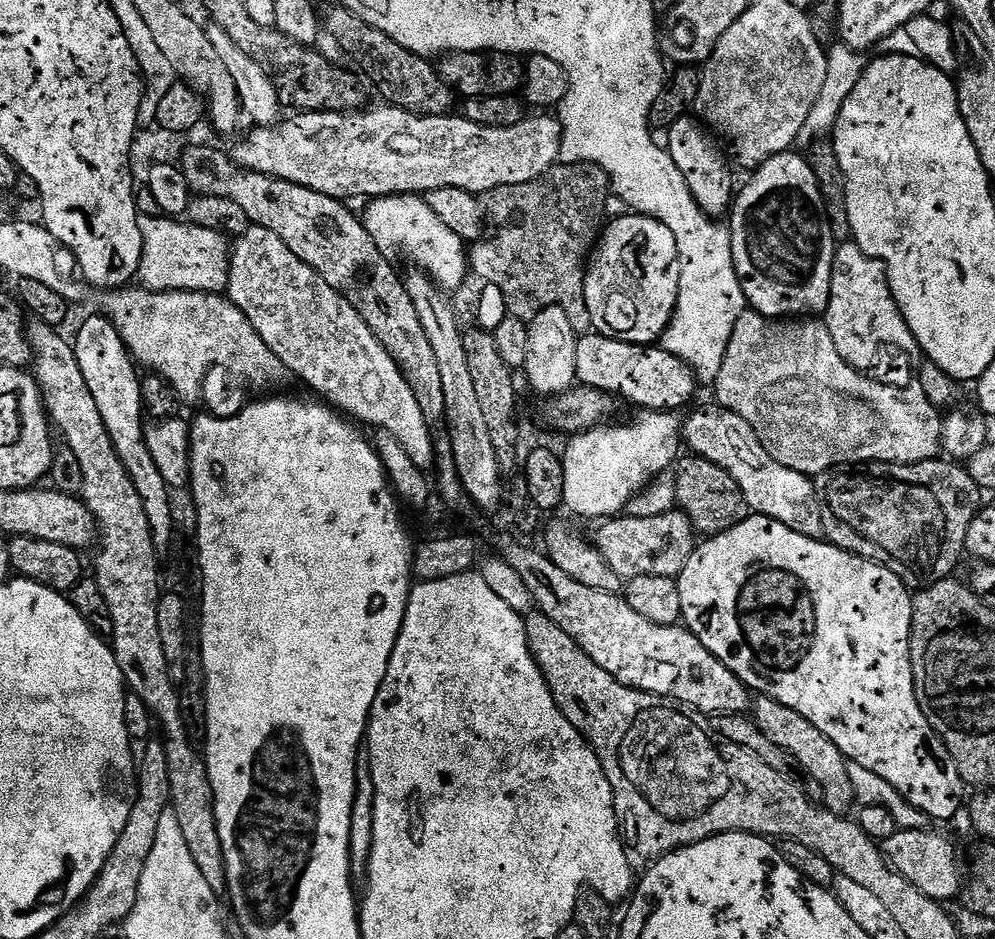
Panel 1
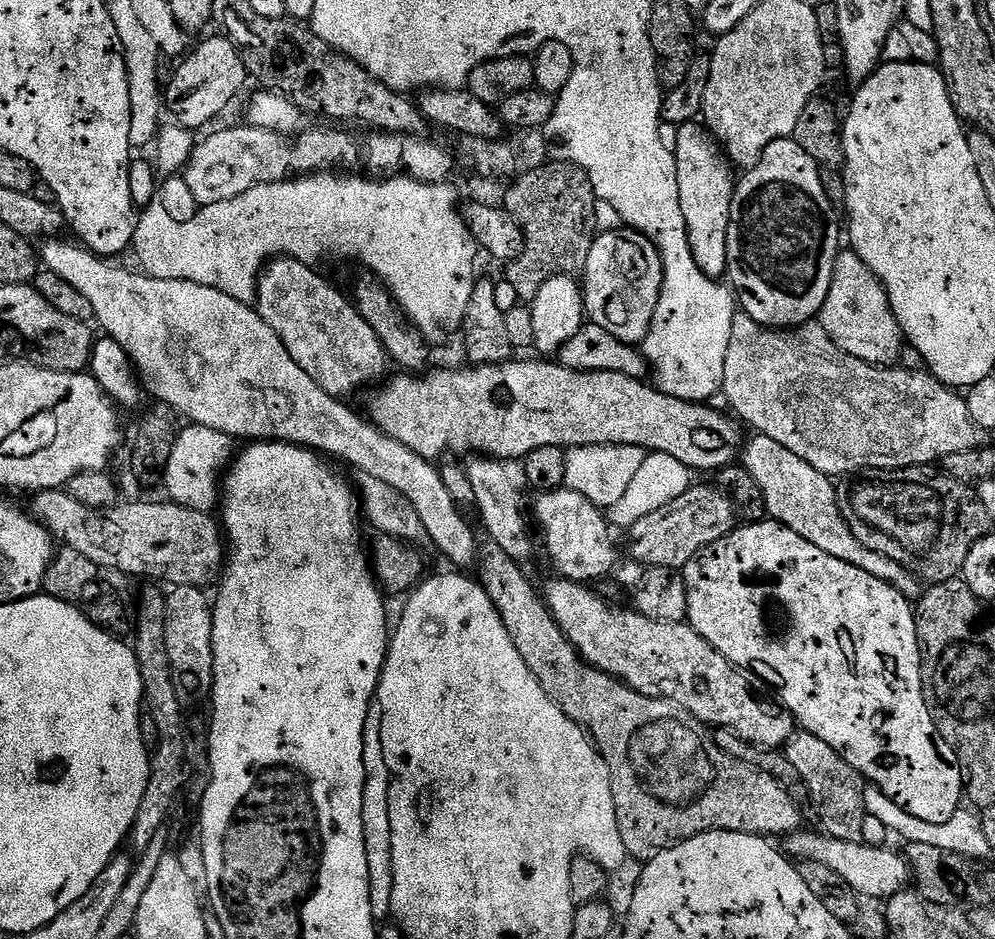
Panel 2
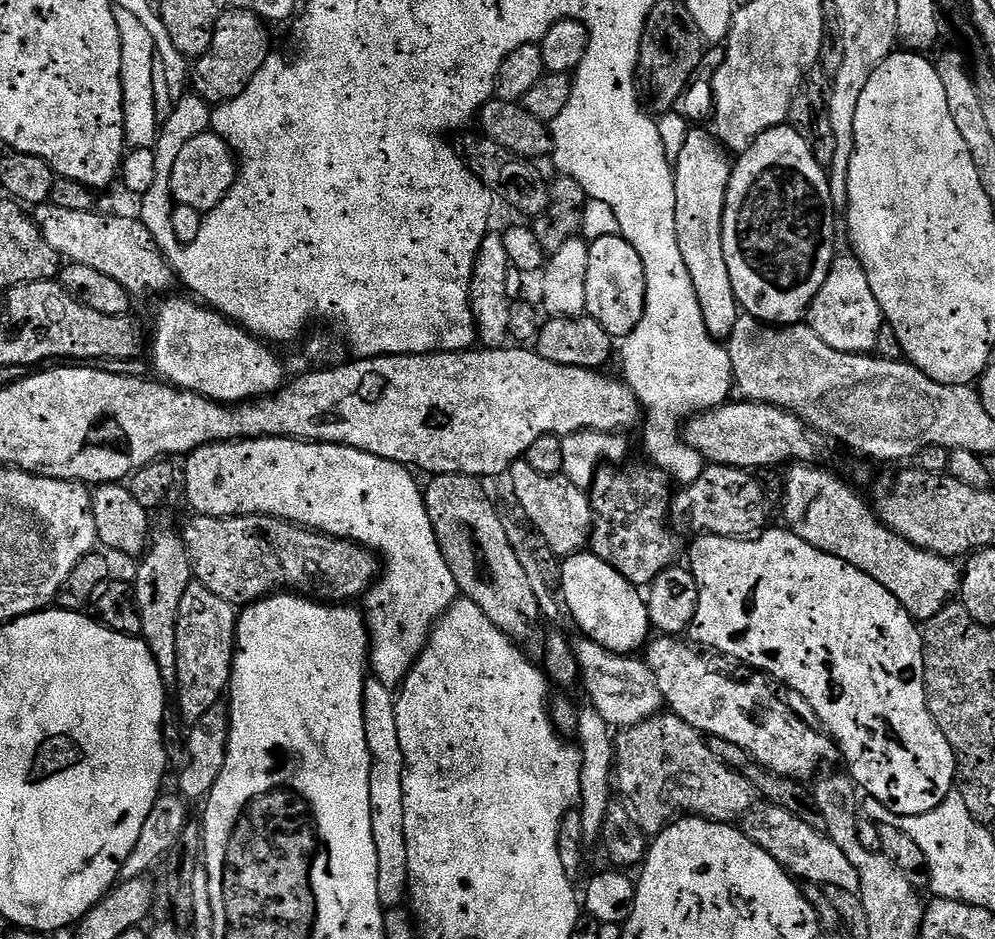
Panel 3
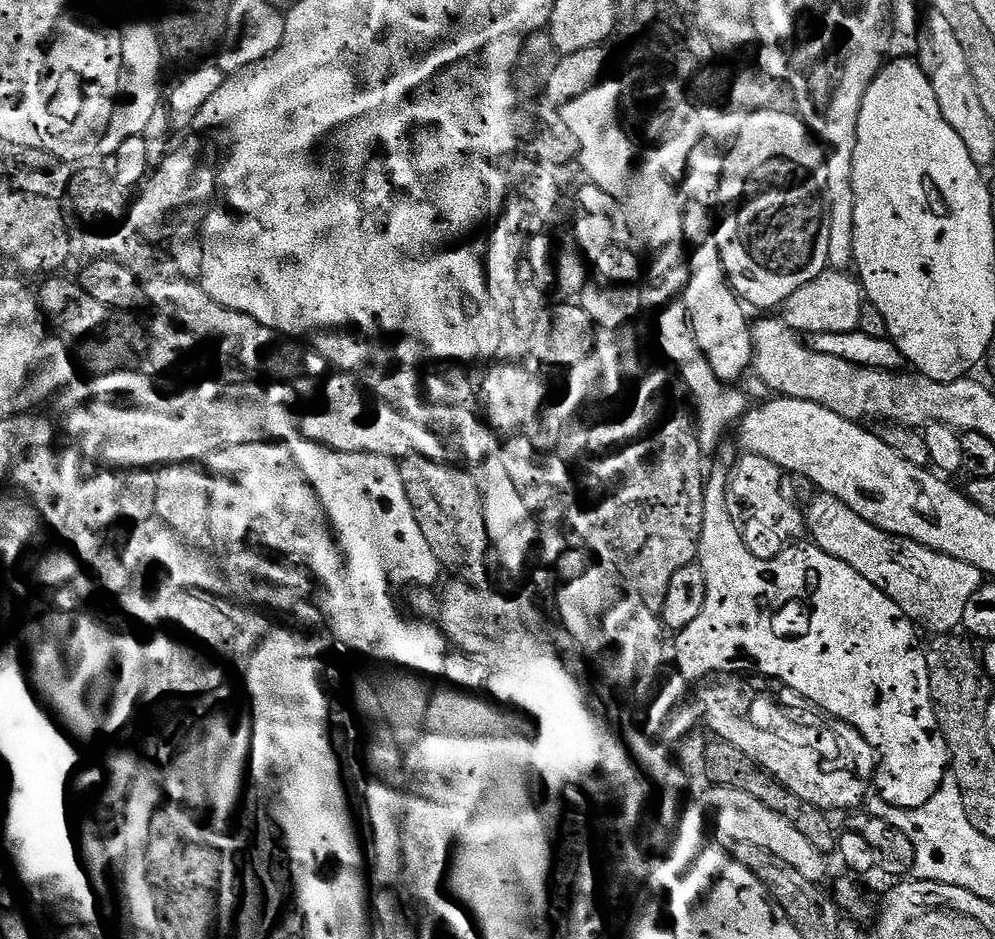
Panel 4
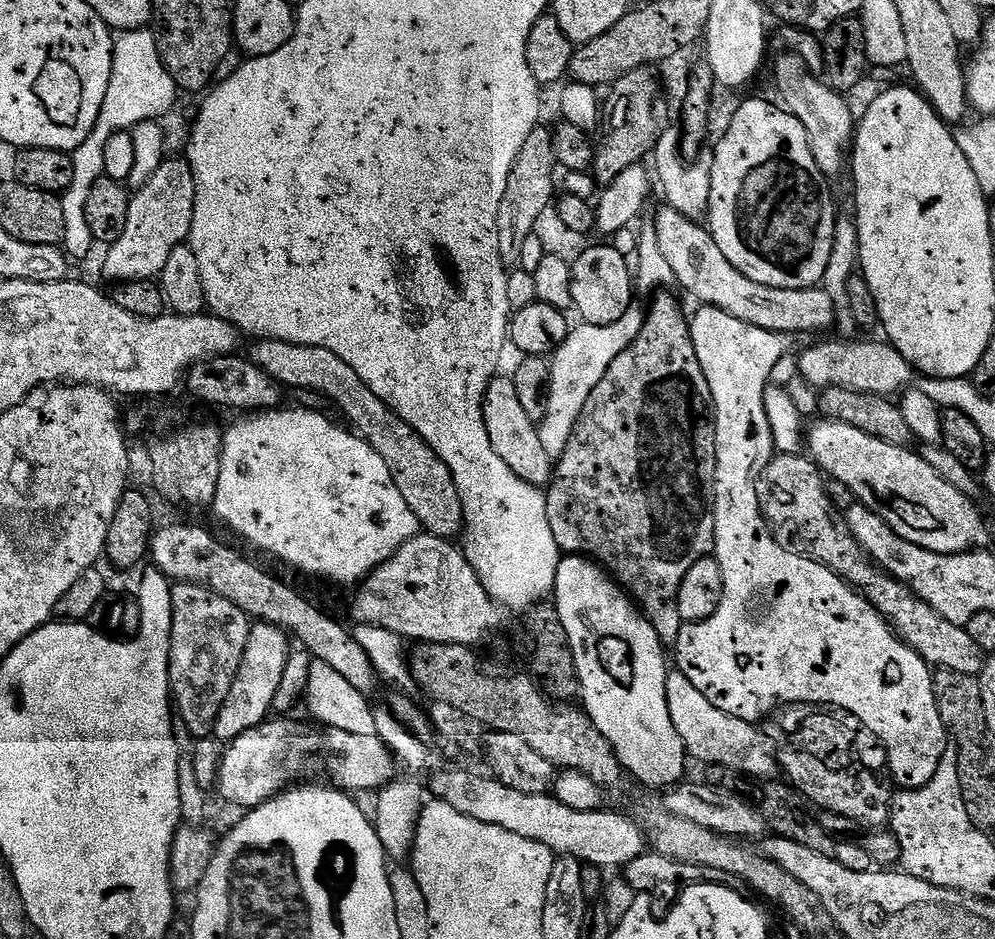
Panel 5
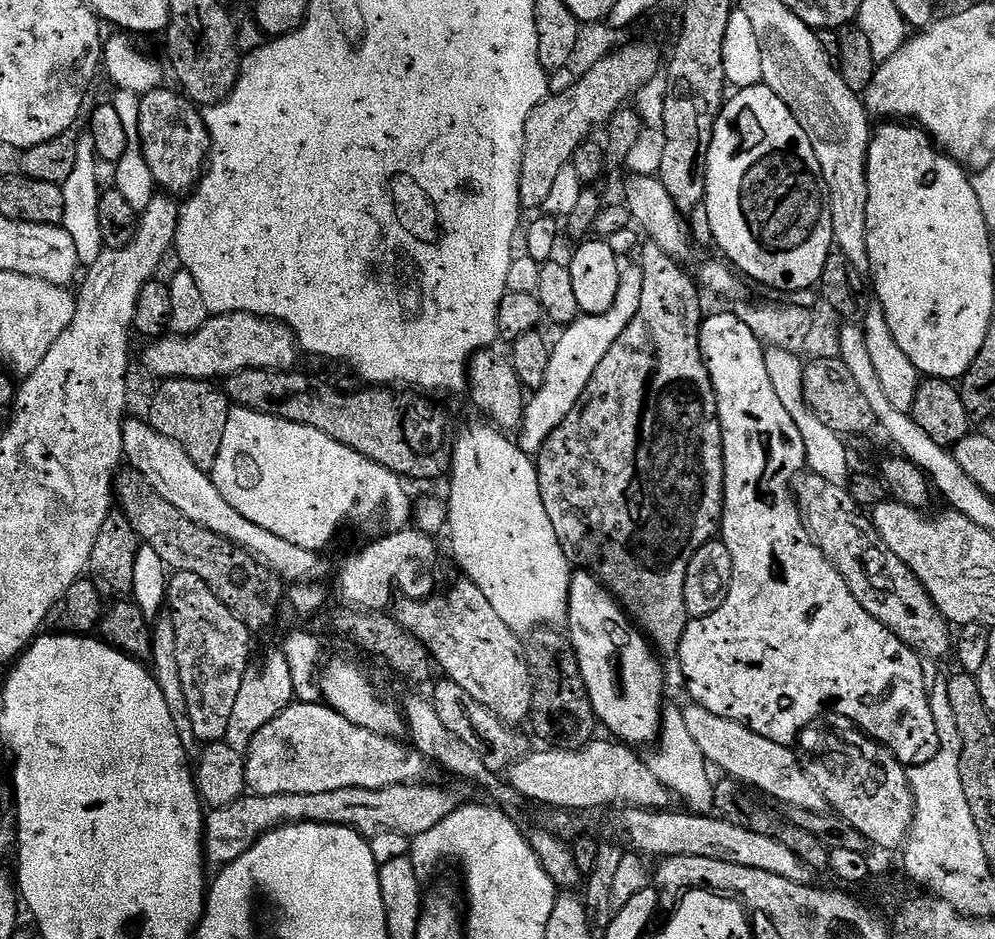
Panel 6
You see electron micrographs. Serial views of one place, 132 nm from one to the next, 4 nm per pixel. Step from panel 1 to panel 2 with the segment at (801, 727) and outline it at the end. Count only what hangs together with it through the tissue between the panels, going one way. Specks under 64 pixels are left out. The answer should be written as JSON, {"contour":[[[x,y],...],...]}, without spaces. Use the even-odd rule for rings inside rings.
{"contour":[[[797,730],[793,732],[782,752],[788,755],[788,764],[800,775],[808,796],[812,799],[812,808],[820,819],[819,827],[823,835],[833,836],[835,840],[862,841],[862,822],[866,815],[866,781],[850,762],[846,762],[822,738],[814,734]]]}

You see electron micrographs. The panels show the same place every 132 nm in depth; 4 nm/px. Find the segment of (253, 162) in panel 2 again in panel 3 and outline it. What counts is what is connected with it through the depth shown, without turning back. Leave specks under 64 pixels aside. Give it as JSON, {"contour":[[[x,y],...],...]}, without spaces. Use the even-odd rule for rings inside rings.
{"contour":[[[209,130],[190,139],[175,159],[172,176],[172,198],[176,204],[190,206],[202,214],[213,212],[234,186],[238,160],[228,143]]]}

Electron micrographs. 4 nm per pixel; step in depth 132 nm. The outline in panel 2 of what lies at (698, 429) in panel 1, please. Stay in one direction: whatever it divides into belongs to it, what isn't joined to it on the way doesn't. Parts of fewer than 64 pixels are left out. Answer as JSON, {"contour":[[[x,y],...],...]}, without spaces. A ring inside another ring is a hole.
{"contour":[[[759,434],[753,437],[749,444],[747,441],[743,445],[742,467],[756,483],[760,497],[764,500],[765,513],[771,519],[785,524],[790,530],[794,530],[794,534],[806,538],[806,542],[830,554],[830,558],[838,558],[850,566],[858,566],[866,570],[866,574],[874,574],[874,578],[894,586],[902,595],[909,598],[921,595],[921,581],[917,580],[911,572],[907,572],[898,562],[874,550],[864,548],[862,542],[854,538],[854,534],[840,514],[839,506],[836,505],[836,489],[829,477],[814,470],[814,466],[802,462],[802,458],[790,454],[786,446],[778,446],[774,438],[766,438]]]}

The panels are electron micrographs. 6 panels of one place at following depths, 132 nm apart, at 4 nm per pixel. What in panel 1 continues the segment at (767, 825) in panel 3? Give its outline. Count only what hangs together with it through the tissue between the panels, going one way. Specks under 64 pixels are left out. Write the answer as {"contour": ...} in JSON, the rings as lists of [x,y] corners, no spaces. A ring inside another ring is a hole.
{"contour":[[[924,826],[901,827],[890,838],[882,842],[882,851],[891,867],[906,877],[910,883],[918,888],[922,894],[939,902],[947,902],[961,895],[962,892],[962,868],[960,872],[960,856],[956,848],[940,832],[927,832]]]}

